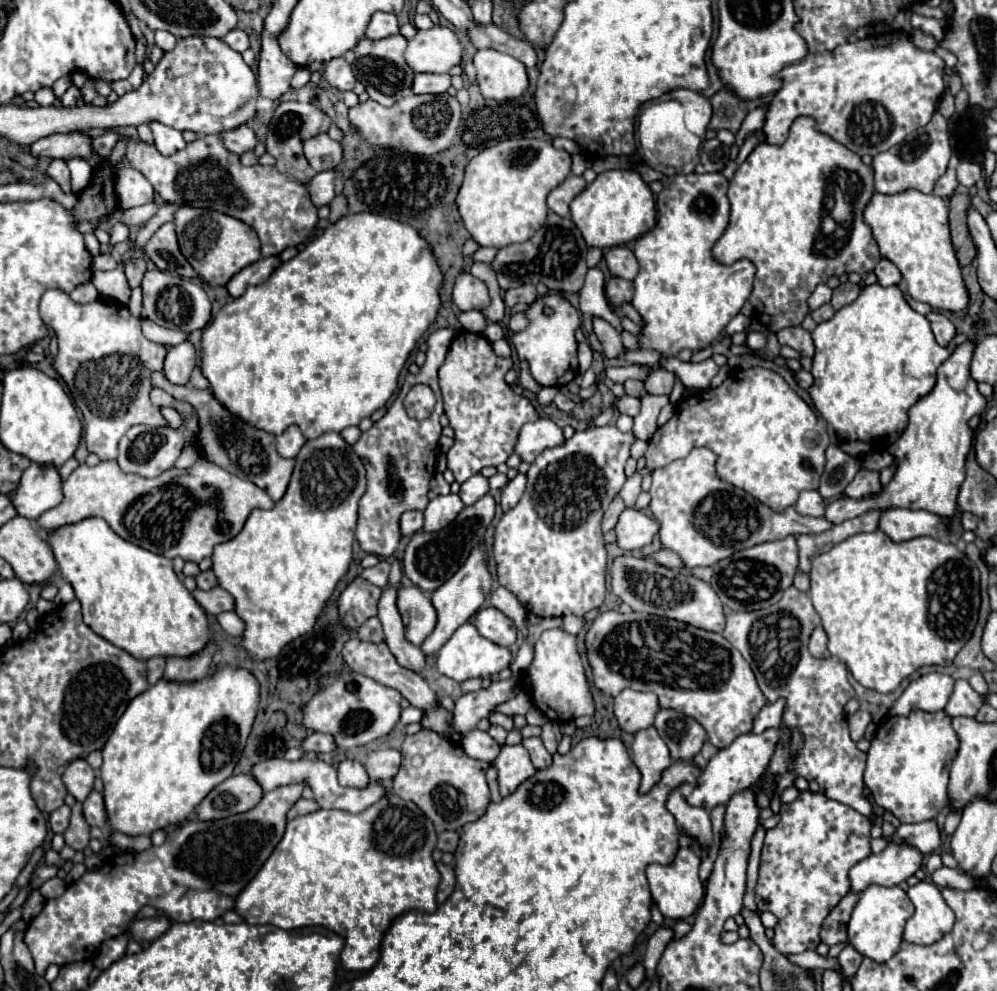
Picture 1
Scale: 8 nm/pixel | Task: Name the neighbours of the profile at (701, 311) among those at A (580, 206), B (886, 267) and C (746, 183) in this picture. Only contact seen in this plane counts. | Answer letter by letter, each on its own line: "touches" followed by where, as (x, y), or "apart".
A: touches (656, 220)
B: apart
C: touches (737, 259)

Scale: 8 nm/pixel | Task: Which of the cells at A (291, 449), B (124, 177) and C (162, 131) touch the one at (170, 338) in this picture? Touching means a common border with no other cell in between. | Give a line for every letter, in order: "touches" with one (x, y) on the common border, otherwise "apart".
A: apart
B: apart
C: apart

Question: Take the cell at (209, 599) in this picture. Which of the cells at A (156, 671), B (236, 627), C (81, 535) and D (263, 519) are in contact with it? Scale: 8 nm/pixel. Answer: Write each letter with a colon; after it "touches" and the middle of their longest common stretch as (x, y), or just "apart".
A: apart
B: touches (224, 611)
C: touches (197, 603)
D: touches (228, 593)

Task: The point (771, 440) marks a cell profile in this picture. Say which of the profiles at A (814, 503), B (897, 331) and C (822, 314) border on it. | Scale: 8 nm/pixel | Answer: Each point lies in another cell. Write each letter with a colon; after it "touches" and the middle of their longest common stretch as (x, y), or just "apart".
A: touches (801, 491)
B: touches (826, 427)
C: apart

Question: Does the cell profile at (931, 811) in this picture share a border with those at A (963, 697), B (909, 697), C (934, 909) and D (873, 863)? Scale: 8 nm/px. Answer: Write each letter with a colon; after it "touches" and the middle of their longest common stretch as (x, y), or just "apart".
A: touches (947, 713)
B: touches (916, 709)
C: apart
D: apart

